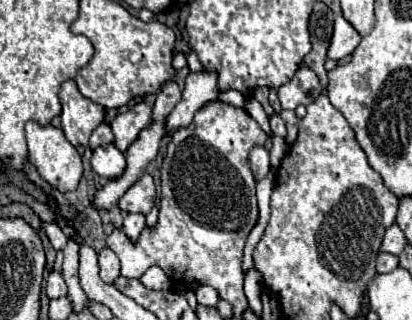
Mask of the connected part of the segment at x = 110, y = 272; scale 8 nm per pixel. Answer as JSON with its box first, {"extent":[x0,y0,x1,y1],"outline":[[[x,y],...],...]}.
{"extent":[98,249,120,283],"outline":[[[102,249],[98,253],[98,263],[100,263],[100,277],[104,283],[114,283],[114,279],[120,277],[120,259],[112,249]]]}

